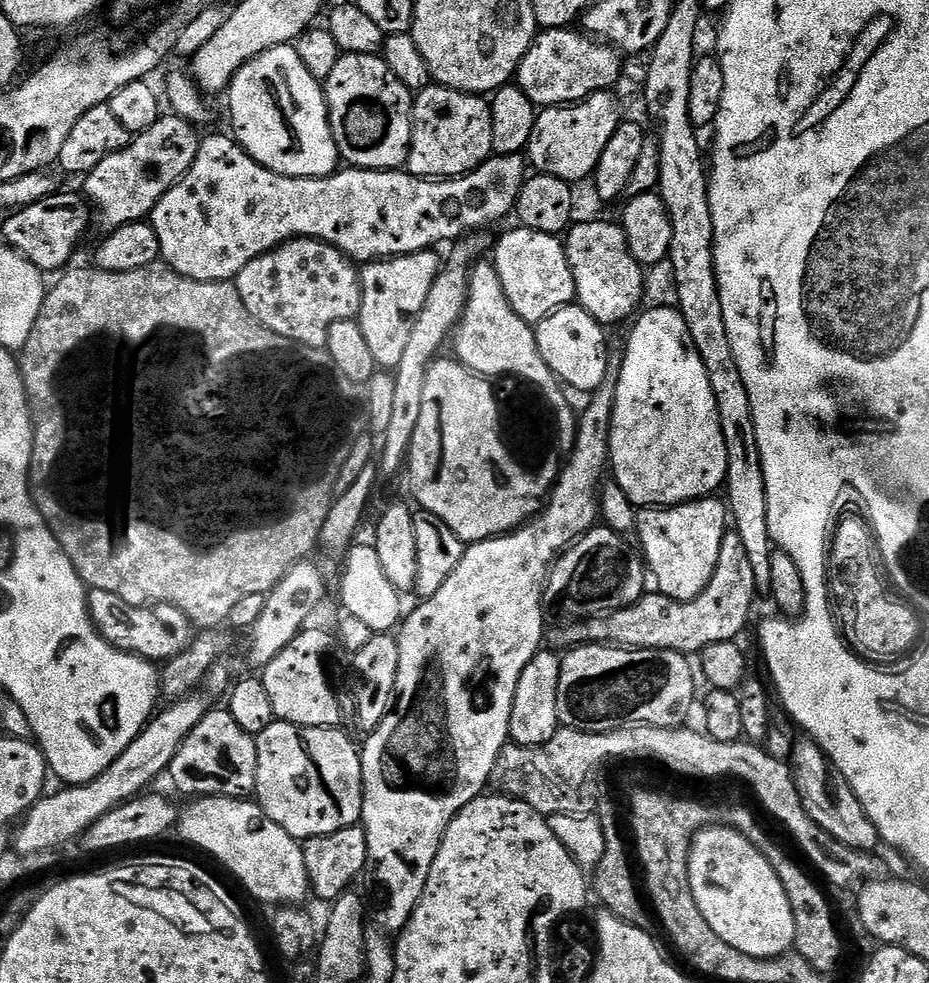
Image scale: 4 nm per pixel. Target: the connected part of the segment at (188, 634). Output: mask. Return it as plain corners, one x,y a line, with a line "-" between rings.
91,589
88,594
88,613
100,636
123,652
135,652
136,655
153,662
167,662
182,654
190,647
194,639
194,625
178,606
163,605
162,610
147,604
131,604
110,590

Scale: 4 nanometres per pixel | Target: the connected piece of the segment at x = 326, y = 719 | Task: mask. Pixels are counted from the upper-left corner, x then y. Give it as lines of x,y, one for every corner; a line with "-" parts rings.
305,627
262,669
262,679
266,694
274,705
276,719
296,724
300,728
335,728
341,722
340,704
336,701
336,692
328,681
328,672
324,669
324,659
328,656
334,640
320,628

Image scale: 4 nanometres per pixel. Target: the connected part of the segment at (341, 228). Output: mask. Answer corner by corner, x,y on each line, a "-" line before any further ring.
231,135
207,136
200,141
200,149
190,166
190,170
179,180
174,187
154,206
150,223
154,234
158,234
158,246
160,247
160,260
173,272
182,274
191,280
202,282
214,282
223,284
235,281
236,275
254,258
258,258
263,252
271,252
278,245
284,244
287,240
297,240
299,236
308,236
312,240
321,240
330,246
334,246
339,252
344,253
353,262
371,262
374,260
387,260
393,256
409,256
415,252
426,252
435,249
435,244
443,240
455,242
469,234
479,233
484,230
487,224
496,224
503,216
511,217
516,210
516,203
520,197
520,191
526,179
526,160
521,154
506,154
505,156
491,155
486,162
482,162
472,172
465,176
457,176
450,180
430,180
426,176
414,176
407,170
370,170
369,168
353,168
351,166
341,167
330,176
323,178
294,178
283,176
274,170
266,170
246,150
236,143

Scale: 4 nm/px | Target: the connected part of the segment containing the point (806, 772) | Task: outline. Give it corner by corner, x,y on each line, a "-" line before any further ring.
810,737
800,738
792,744
790,767
794,786
802,798
802,806
806,814
810,814
810,818
819,828
826,830
826,834
833,836
838,843
846,846
851,852
875,853
877,851
875,848
881,847
882,841
874,822
870,822
862,802
858,802
858,798
851,790
839,792
838,789
832,788
834,768
828,765
829,753
820,748

